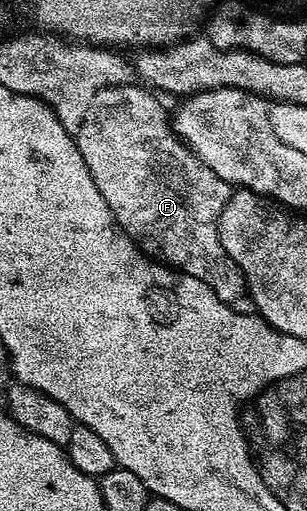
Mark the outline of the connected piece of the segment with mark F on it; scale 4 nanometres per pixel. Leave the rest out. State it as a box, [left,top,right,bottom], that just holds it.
[75,83,246,304]

